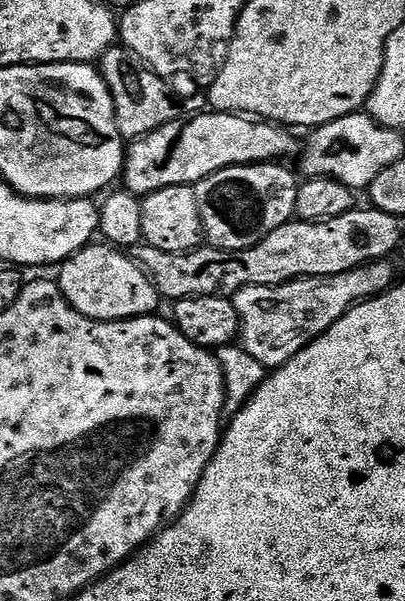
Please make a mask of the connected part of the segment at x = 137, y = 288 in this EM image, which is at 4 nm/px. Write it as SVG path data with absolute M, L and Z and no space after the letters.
M94 242L87 245L60 265L56 273L57 285L74 310L92 320L133 320L137 316L148 316L156 313L159 297L155 286L143 274L143 270L135 263L132 255L118 250L104 242Z

